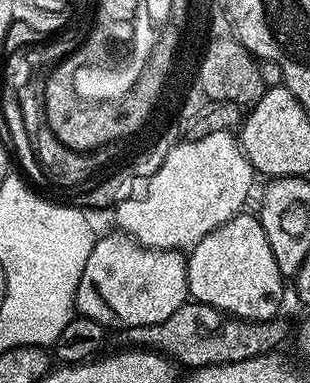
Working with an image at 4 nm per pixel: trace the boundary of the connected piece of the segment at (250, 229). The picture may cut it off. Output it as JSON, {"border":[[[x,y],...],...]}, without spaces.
{"border":[[[249,211],[236,213],[227,223],[223,223],[207,239],[203,239],[188,254],[187,283],[190,298],[198,305],[210,305],[240,317],[242,321],[271,321],[278,316],[281,300],[285,297],[286,278],[281,276],[279,263],[271,255],[271,243],[267,243],[267,231],[263,231],[260,216],[249,214]]]}

